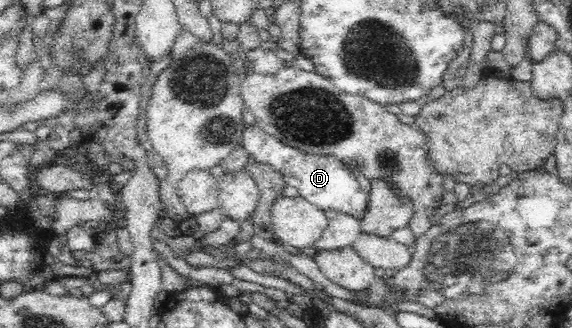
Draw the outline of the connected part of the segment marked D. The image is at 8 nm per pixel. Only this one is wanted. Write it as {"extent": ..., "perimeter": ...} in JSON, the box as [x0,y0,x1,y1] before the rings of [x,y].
{"extent":[242,125,368,222],"perimeter":[[[257,125],[244,127],[242,146],[253,161],[273,167],[287,185],[297,188],[299,197],[308,200],[322,211],[341,212],[359,219],[359,222],[363,218],[367,210],[368,193],[361,189],[361,184],[355,177],[356,174],[345,165],[345,162],[338,160],[335,156],[306,154],[271,137]]]}

